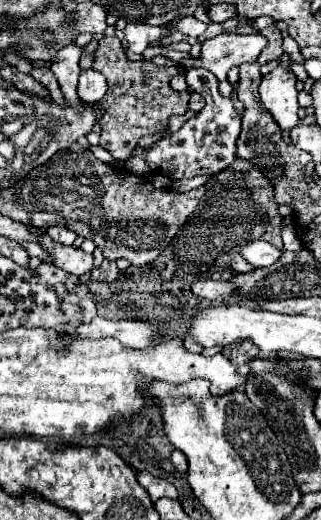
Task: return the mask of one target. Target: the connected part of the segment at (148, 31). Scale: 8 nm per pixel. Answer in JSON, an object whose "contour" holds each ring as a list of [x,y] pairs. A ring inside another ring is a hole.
{"contour":[[[127,23],[125,27],[125,37],[133,53],[143,53],[149,45],[159,43],[159,39],[163,36],[161,27],[145,25],[145,23]]]}

